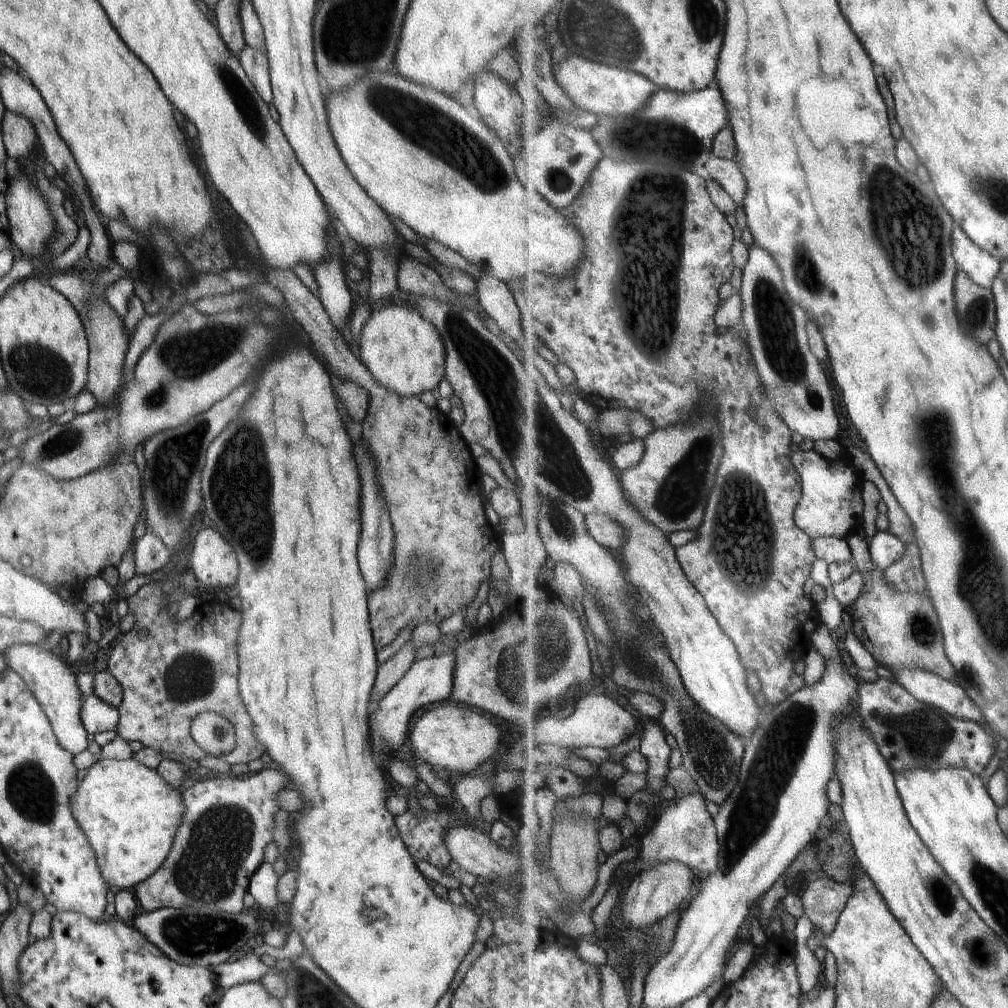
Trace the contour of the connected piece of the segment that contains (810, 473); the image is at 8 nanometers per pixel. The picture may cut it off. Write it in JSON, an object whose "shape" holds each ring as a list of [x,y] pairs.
{"shape":[[[794,448],[793,461],[803,476],[804,494],[797,510],[797,523],[809,535],[818,537],[850,538],[864,533],[867,527],[865,519],[865,498],[863,488],[867,481],[850,457],[830,460],[820,454],[816,448],[802,451]]]}

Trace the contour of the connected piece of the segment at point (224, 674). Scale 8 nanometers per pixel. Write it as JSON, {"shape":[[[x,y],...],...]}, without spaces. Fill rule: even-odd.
{"shape":[[[152,581],[141,586],[138,592],[125,598],[129,613],[136,618],[132,629],[120,637],[107,660],[107,670],[120,683],[123,699],[117,708],[119,723],[116,727],[118,736],[126,742],[138,740],[144,747],[162,754],[178,754],[184,758],[201,761],[205,753],[191,738],[191,722],[202,712],[211,712],[223,716],[235,728],[236,746],[231,753],[221,756],[228,764],[246,764],[262,758],[264,745],[254,736],[251,716],[246,712],[240,694],[238,694],[238,630],[242,616],[230,604],[208,604],[203,600],[192,616],[178,620],[166,611],[168,595],[160,589],[158,582]]]}

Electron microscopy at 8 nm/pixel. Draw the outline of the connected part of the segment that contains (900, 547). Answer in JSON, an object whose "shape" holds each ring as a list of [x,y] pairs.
{"shape":[[[878,531],[870,543],[872,558],[882,570],[894,566],[904,558],[907,544],[898,538],[892,531]]]}

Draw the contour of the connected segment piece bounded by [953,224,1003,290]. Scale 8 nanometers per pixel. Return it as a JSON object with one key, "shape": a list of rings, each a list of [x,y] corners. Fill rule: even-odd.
{"shape":[[[958,224],[953,234],[953,247],[960,268],[968,272],[980,286],[993,290],[994,281],[1001,274],[1003,262],[989,250],[976,244],[965,228]]]}

